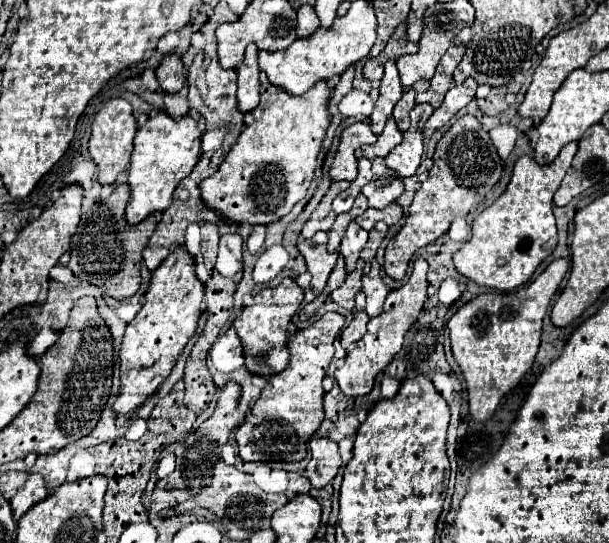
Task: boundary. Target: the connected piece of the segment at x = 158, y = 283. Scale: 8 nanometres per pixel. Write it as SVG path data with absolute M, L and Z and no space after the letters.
M178 245L162 261L162 265L152 273L146 299L134 321L128 323L122 347L120 347L120 395L114 403L114 411L124 415L150 397L160 383L170 375L178 361L178 355L194 335L198 319L202 315L204 285L194 273L194 257L190 257L186 245Z

